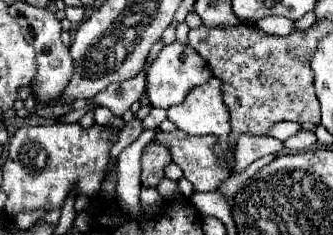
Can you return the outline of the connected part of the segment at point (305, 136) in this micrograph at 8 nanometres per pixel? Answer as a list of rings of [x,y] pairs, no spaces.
[[[300,130],[298,134],[284,140],[284,146],[290,150],[306,150],[314,144],[316,144],[316,136],[314,136],[314,132],[308,132],[308,130]]]

